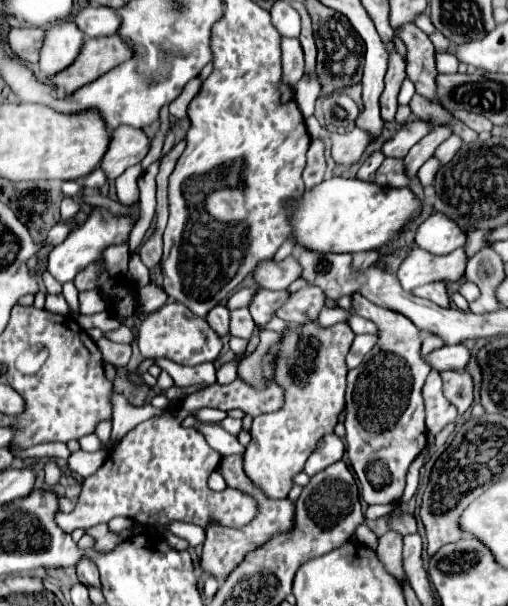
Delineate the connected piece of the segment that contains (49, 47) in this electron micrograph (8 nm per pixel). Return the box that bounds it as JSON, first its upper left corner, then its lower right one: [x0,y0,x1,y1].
[38,20,82,76]

